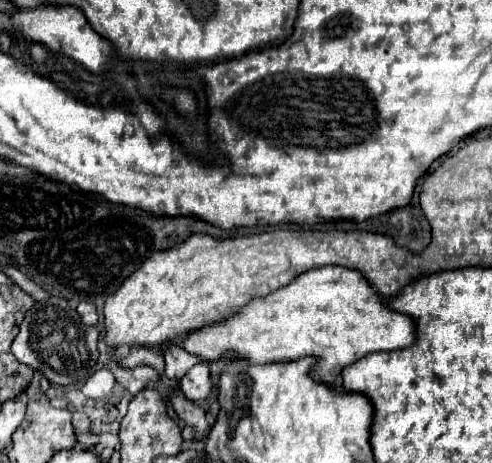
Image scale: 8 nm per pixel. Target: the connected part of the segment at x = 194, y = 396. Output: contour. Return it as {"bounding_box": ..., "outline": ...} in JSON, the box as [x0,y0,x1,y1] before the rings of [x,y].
{"bounding_box":[180,364,212,400],"outline":[[[196,364],[186,372],[186,376],[180,380],[180,388],[188,400],[204,400],[210,394],[212,382],[210,382],[210,372],[208,364]]]}

